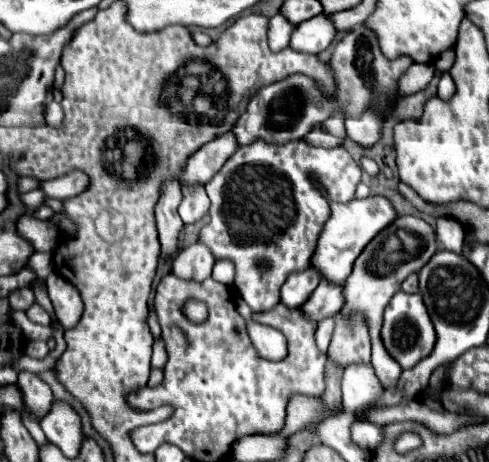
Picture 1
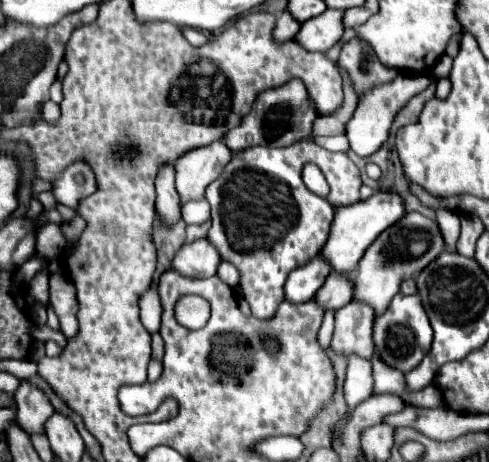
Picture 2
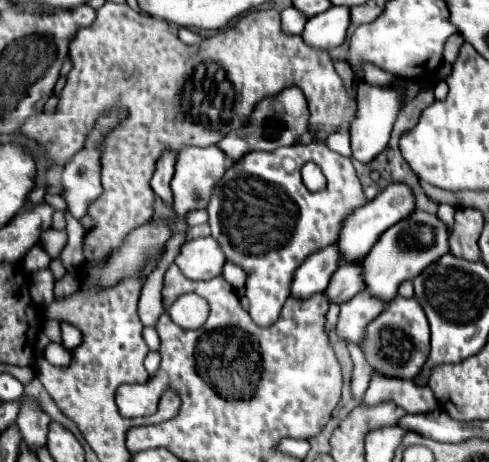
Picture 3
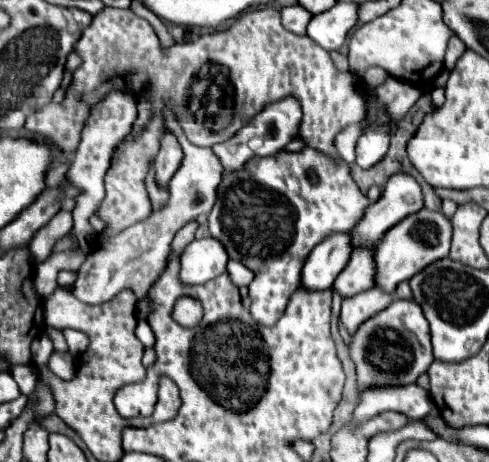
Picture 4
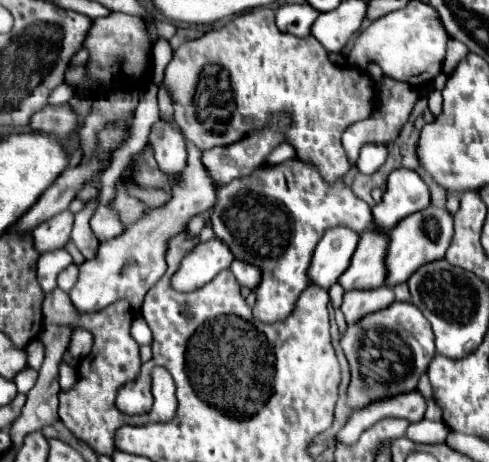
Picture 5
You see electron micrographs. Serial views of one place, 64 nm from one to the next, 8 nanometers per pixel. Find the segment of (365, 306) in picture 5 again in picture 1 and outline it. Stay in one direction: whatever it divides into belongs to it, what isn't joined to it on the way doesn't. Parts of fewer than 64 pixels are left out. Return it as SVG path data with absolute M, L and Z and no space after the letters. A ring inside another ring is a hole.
M338 312L334 320L336 328L326 352L328 358L338 368L346 368L350 364L370 364L371 340L364 316L360 313L344 316Z

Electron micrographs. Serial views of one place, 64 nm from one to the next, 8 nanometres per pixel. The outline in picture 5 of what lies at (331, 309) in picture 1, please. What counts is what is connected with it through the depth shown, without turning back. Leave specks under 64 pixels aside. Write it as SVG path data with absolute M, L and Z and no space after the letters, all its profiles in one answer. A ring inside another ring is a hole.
M364 232L356 246L350 266L338 278L338 284L344 292L352 288L378 288L384 284L386 268L384 268L384 250L388 244L386 234Z

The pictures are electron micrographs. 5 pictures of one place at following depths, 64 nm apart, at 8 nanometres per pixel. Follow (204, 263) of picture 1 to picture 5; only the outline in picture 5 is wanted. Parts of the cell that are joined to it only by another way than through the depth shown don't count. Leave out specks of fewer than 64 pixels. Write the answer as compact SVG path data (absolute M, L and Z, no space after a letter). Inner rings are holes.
M220 240L198 242L194 252L186 254L178 272L172 276L172 286L180 292L192 292L228 268L232 260L232 252Z

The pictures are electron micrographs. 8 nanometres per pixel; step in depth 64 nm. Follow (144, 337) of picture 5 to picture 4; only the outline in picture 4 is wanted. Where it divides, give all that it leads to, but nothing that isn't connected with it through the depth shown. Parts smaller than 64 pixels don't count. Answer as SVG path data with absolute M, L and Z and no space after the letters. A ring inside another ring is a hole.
M140 320L140 322L138 322L136 336L140 338L140 342L142 342L146 348L154 348L154 344L156 344L156 336L154 336L152 328L148 328L148 322L146 322L146 320Z

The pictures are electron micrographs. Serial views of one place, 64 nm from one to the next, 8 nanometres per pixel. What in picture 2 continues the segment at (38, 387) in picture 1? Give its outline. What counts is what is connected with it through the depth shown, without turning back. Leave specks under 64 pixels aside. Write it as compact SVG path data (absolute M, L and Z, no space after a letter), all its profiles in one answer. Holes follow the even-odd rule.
M22 380L16 394L16 408L18 408L18 424L28 432L44 432L44 422L54 414L54 408L44 390Z

